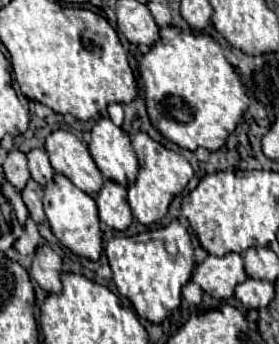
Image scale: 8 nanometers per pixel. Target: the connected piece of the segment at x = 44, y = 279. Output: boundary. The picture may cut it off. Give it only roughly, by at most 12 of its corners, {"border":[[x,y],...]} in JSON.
{"border":[[40,245],[32,277],[48,293],[62,291],[62,259]]}

